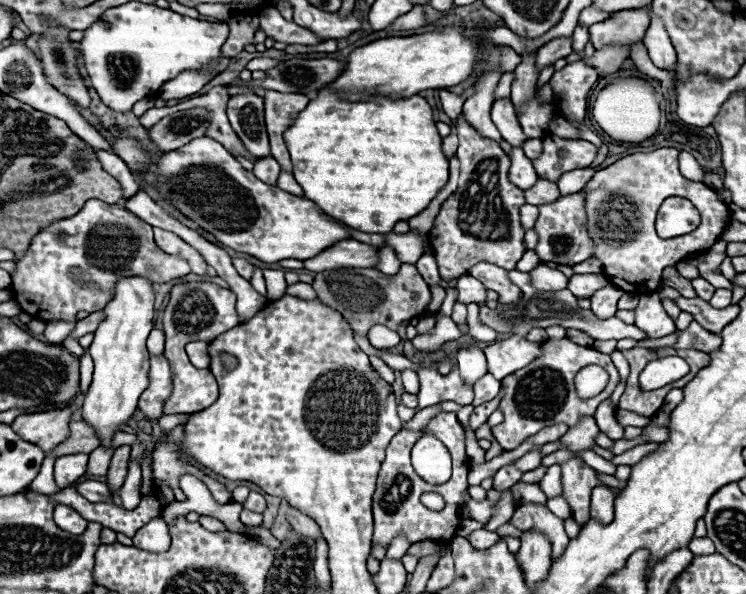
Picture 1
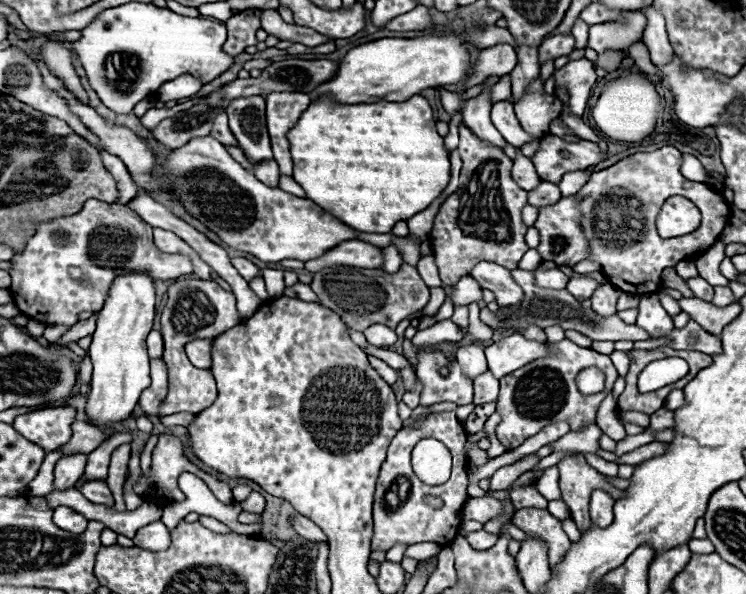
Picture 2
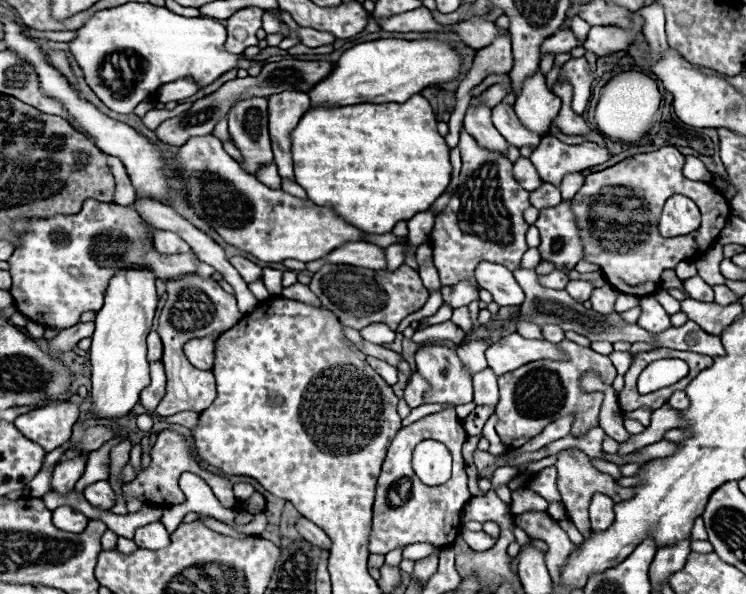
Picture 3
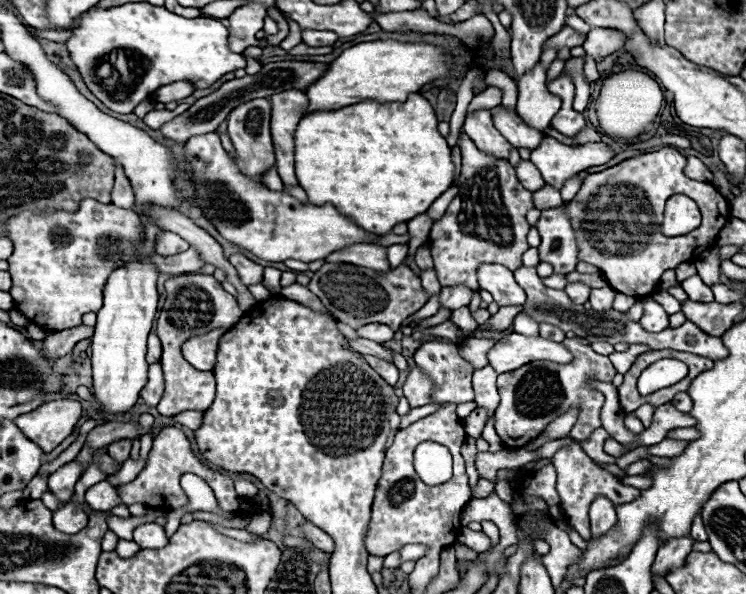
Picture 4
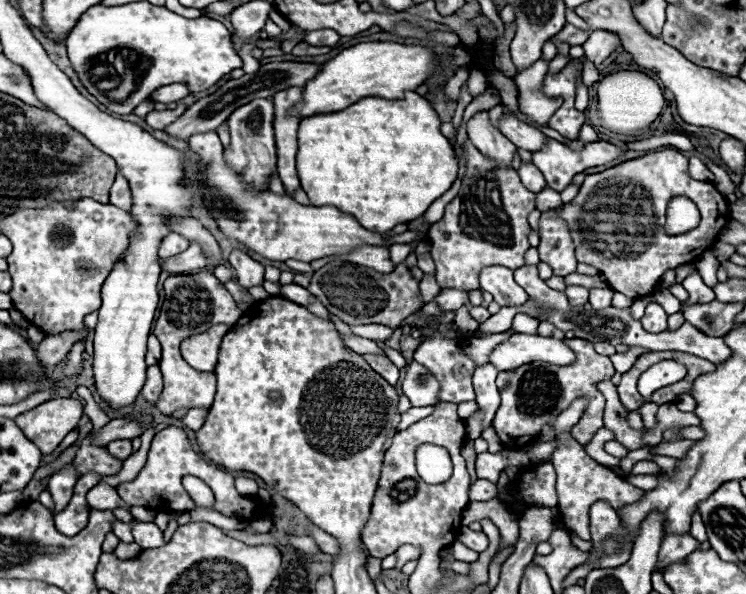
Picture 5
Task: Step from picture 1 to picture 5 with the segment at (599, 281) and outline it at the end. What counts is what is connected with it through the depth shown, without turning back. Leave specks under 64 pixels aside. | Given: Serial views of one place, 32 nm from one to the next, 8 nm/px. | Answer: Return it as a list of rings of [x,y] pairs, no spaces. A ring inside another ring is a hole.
[[[566,286],[566,296],[572,306],[584,306],[588,302],[588,288],[584,286]]]

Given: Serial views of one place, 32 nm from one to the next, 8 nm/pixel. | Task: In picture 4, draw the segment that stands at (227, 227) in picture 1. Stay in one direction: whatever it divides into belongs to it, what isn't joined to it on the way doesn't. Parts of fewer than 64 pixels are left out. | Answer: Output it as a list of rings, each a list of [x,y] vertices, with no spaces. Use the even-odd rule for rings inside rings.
[[[214,132],[190,138],[184,144],[182,158],[190,170],[194,204],[208,214],[214,228],[228,242],[250,250],[262,260],[284,262],[294,258],[302,262],[314,262],[350,244],[374,244],[374,234],[358,228],[332,206],[314,206],[310,202],[302,204],[286,192],[268,190],[264,184],[244,176],[232,158],[228,158],[220,138]]]

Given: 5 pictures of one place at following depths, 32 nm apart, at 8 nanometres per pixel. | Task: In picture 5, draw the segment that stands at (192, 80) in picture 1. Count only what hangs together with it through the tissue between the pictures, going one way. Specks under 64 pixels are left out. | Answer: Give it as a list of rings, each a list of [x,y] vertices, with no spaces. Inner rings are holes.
[[[168,84],[164,88],[158,88],[154,94],[152,94],[152,100],[154,102],[164,102],[164,104],[170,104],[170,102],[178,102],[182,98],[186,98],[190,94],[188,86],[184,84]]]

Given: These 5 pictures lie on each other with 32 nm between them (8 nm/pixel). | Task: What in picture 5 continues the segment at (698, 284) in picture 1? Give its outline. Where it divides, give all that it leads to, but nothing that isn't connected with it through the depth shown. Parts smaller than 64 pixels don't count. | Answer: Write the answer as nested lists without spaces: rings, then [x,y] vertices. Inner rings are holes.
[[[694,272],[694,274],[690,274],[684,282],[682,282],[682,286],[688,290],[688,294],[690,294],[690,298],[686,300],[686,304],[704,304],[704,302],[710,302],[710,300],[714,300],[714,292],[712,292],[712,288],[708,288],[708,286],[704,286],[704,282],[702,282],[702,278],[700,278],[700,274],[698,272]]]

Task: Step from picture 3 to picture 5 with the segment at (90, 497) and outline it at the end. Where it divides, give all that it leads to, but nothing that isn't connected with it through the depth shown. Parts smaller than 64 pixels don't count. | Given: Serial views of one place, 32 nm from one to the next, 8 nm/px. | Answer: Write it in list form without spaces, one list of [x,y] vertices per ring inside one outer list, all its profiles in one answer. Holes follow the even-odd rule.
[[[102,482],[96,484],[92,490],[88,490],[86,500],[88,500],[90,508],[96,508],[96,510],[114,510],[114,508],[130,510],[130,506],[116,494],[116,488],[104,486]]]

